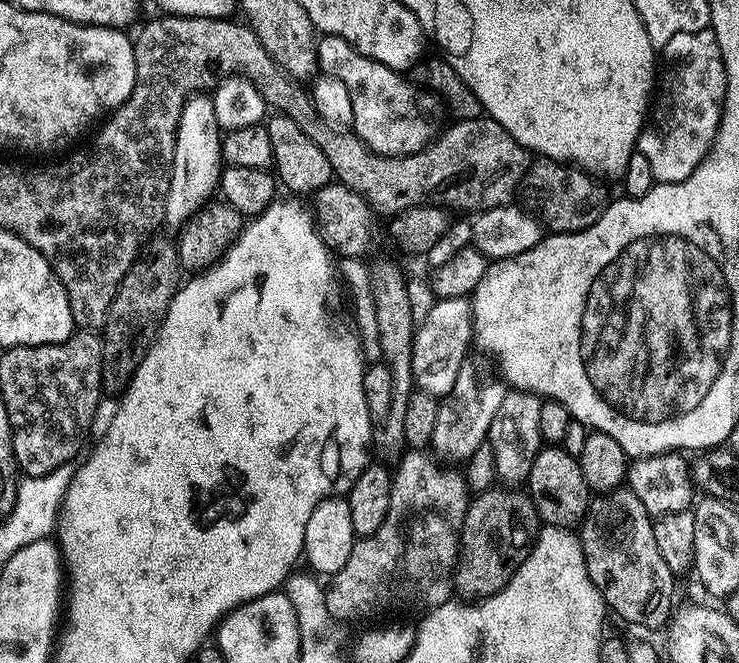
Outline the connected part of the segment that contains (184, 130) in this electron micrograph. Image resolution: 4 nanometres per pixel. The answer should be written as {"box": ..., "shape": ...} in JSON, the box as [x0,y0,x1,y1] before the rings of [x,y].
{"box":[164,94,222,226],"shape":[[[204,94],[189,96],[178,118],[170,194],[166,194],[166,210],[164,211],[164,224],[168,226],[170,224],[183,226],[189,217],[213,199],[214,193],[220,187],[222,129],[218,118],[214,118],[214,102],[211,95],[200,95]]]}

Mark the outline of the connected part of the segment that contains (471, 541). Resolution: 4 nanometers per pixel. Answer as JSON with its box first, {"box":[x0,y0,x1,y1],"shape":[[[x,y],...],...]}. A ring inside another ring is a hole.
{"box":[454,486,542,601],"shape":[[[516,486],[488,488],[468,501],[464,529],[460,532],[460,562],[456,566],[454,588],[465,601],[493,596],[510,582],[536,545],[542,527],[534,502],[527,491]],[[520,491],[520,492],[519,492]]]}

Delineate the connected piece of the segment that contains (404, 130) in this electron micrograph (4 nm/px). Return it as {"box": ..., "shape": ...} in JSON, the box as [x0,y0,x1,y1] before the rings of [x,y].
{"box":[316,35,445,156],"shape":[[[321,35],[316,42],[316,62],[323,75],[338,78],[350,90],[350,106],[354,106],[352,128],[364,145],[379,156],[414,156],[424,151],[434,134],[441,131],[445,113],[437,97],[422,94],[411,79],[390,66],[382,66],[382,62],[366,58],[342,37]]]}

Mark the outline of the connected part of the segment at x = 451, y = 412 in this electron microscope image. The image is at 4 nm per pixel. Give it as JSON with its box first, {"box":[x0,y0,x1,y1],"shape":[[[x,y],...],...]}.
{"box":[430,363,506,462],"shape":[[[464,363],[462,370],[458,370],[454,390],[450,390],[439,401],[440,409],[430,444],[435,455],[448,462],[466,462],[474,454],[474,450],[478,450],[478,446],[486,443],[490,424],[506,393],[505,381],[499,375],[493,372],[492,376],[490,369],[472,363]]]}

